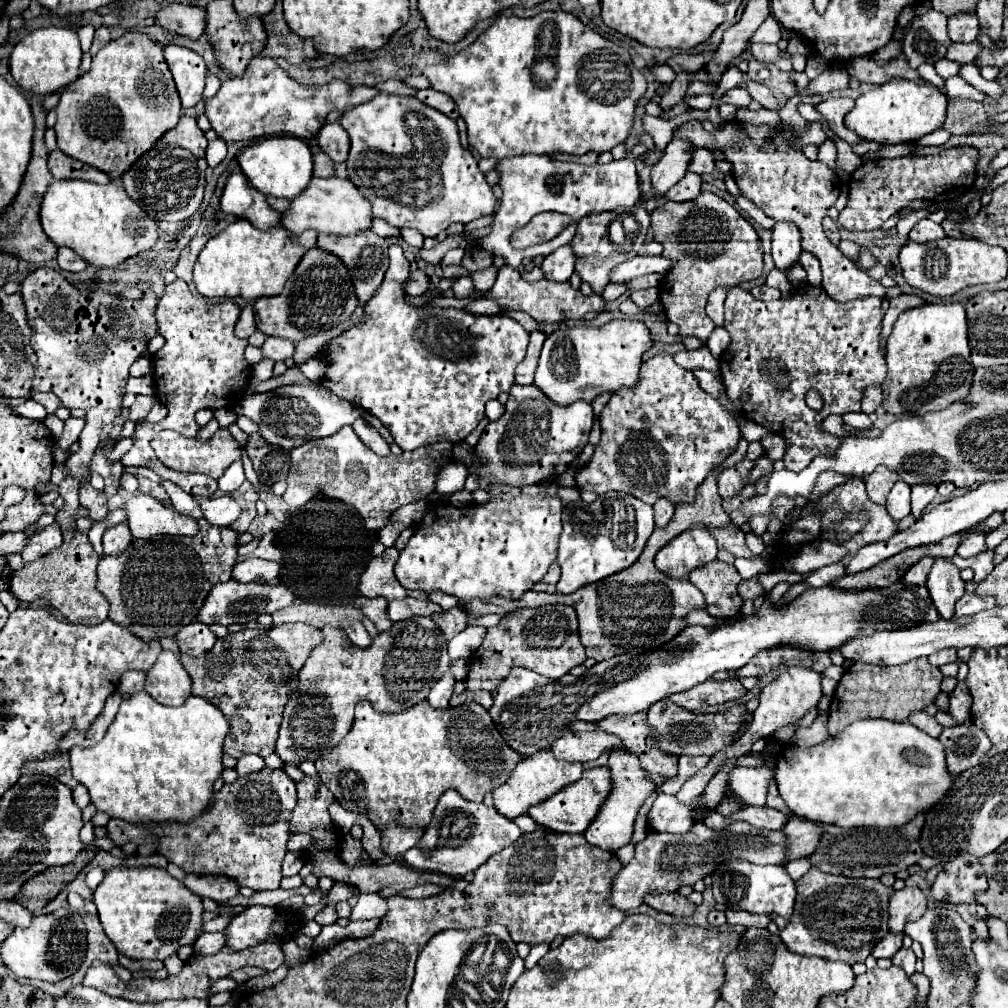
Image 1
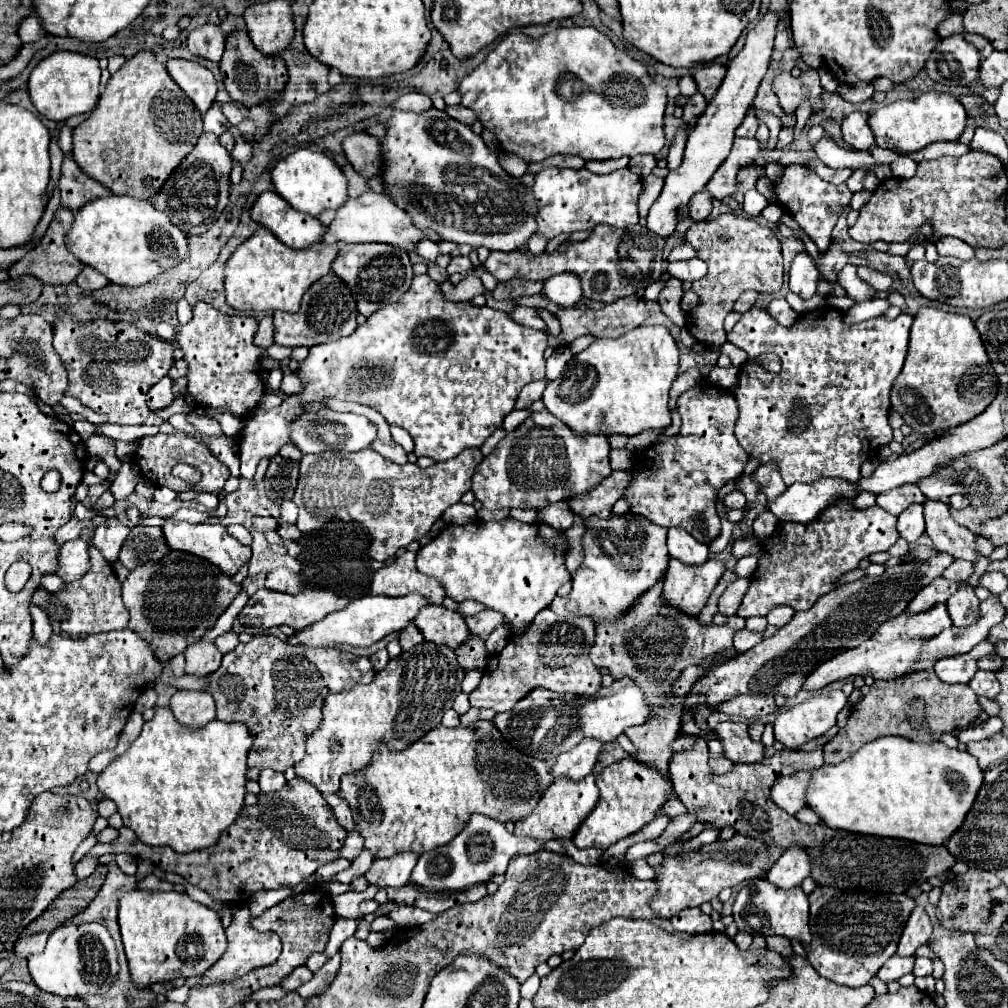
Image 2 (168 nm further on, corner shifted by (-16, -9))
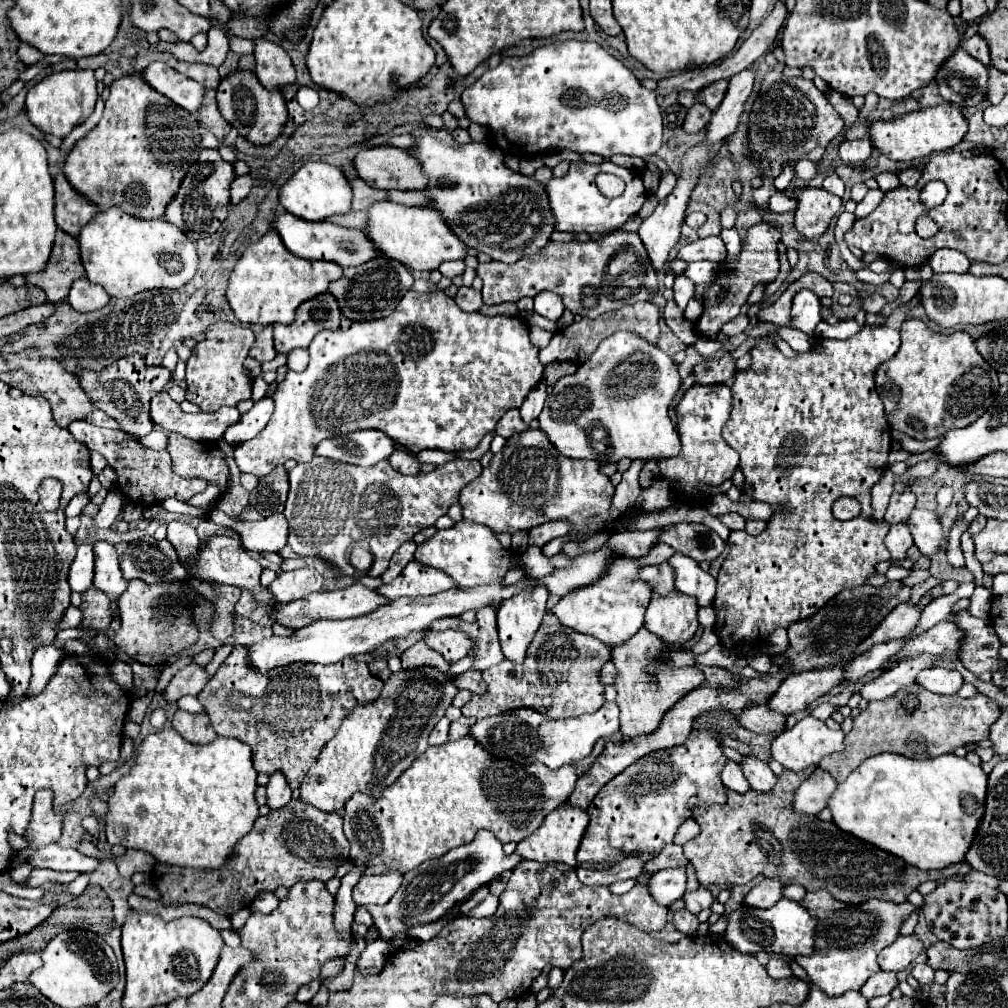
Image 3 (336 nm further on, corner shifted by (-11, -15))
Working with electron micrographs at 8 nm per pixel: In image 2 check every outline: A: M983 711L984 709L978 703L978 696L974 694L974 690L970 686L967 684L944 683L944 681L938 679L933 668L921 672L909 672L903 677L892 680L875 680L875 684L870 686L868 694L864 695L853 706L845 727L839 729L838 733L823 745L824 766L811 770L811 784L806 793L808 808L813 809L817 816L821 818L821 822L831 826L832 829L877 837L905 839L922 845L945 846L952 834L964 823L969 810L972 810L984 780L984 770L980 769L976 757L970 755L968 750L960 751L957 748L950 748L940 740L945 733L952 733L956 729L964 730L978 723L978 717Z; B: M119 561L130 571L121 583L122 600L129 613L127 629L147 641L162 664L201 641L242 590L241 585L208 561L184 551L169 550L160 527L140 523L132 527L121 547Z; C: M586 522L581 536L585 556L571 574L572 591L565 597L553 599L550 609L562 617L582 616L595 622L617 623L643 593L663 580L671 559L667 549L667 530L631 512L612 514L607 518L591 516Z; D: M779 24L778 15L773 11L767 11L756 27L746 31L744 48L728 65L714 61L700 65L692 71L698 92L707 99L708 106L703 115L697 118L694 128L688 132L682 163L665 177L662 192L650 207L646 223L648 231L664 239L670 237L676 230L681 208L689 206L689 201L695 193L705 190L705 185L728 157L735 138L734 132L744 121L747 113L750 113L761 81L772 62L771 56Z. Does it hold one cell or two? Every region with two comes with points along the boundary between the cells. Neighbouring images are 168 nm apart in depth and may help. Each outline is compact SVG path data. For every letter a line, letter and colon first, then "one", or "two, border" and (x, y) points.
A: two, border (939, 741), (924, 743), (897, 735), (879, 736), (866, 742), (844, 760), (824, 764)
B: two, border (170, 550), (166, 556), (159, 560), (144, 562), (130, 571)
C: one
D: two, border (726, 65), (725, 75), (715, 95), (708, 101)

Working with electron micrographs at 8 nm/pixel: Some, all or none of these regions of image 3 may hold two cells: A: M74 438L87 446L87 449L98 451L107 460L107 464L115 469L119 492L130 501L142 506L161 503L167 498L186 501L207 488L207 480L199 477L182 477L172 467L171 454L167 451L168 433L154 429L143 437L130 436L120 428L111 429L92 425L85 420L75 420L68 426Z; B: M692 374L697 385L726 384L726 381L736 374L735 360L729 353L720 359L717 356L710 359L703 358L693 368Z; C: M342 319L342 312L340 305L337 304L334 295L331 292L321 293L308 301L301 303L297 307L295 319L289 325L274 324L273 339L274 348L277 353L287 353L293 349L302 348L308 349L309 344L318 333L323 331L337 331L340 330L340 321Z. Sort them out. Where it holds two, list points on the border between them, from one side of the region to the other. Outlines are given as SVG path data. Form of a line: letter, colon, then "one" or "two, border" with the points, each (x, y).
A: two, border (131, 437), (148, 448), (166, 448)
B: one
C: one

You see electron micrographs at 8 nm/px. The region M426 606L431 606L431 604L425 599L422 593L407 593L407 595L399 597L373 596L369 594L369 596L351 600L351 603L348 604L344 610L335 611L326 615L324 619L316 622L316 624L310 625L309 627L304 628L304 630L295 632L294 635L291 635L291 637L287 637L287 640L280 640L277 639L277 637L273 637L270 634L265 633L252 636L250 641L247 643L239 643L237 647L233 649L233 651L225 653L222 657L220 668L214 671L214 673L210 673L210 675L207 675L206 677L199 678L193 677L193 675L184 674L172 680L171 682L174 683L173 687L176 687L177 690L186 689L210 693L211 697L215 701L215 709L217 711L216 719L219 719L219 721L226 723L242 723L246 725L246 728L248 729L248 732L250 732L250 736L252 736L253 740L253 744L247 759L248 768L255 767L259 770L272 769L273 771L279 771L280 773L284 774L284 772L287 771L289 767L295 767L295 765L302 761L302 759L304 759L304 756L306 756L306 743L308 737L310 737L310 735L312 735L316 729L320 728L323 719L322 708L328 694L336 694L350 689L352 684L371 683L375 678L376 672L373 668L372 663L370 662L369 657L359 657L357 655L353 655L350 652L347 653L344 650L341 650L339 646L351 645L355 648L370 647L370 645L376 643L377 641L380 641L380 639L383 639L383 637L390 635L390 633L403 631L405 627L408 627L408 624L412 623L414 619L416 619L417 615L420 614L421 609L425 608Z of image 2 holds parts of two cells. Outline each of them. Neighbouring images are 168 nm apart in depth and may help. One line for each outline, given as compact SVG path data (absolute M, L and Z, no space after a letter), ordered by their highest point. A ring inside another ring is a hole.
M407 593L407 595L399 597L369 594L369 596L351 600L344 610L330 613L316 624L295 632L291 637L287 637L287 643L313 648L339 648L340 645L367 648L390 633L403 631L426 606L431 606L431 604L422 593Z
M270 634L252 636L247 643L239 643L233 651L225 653L220 668L206 677L184 674L171 682L177 690L186 689L210 693L215 701L216 719L226 723L246 725L253 744L248 754L248 768L272 769L284 774L289 767L295 767L306 756L308 737L320 728L322 708L328 694L336 694L351 688L352 684L371 683L376 672L369 657L347 653L340 648L313 648L304 645L290 645Z

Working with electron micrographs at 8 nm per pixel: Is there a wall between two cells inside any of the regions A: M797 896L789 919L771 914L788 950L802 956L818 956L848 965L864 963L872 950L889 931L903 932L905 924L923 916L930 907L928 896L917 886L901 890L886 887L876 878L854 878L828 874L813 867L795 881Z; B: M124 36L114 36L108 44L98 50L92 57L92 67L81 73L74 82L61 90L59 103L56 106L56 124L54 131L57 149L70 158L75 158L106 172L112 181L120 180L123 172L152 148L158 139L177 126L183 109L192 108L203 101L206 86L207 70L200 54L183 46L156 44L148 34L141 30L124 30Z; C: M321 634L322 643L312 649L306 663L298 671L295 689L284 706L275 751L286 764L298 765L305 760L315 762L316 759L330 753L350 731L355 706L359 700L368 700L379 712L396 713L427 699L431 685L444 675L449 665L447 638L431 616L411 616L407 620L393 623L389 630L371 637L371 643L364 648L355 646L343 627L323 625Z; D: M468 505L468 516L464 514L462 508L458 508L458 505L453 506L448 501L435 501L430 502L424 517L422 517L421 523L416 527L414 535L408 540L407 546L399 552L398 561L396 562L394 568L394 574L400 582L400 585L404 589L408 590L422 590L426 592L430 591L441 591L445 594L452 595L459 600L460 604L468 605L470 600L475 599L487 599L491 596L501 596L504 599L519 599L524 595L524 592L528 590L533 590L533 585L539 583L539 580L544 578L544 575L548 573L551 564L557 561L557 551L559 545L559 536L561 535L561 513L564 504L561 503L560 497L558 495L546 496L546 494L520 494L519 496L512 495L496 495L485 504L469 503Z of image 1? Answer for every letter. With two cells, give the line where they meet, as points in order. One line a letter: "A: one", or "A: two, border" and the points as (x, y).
A: two, border (893, 890), (889, 895), (887, 906), (887, 925), (889, 930)
B: two, border (164, 47), (163, 57), (173, 78), (173, 84), (182, 109)
C: one
D: one

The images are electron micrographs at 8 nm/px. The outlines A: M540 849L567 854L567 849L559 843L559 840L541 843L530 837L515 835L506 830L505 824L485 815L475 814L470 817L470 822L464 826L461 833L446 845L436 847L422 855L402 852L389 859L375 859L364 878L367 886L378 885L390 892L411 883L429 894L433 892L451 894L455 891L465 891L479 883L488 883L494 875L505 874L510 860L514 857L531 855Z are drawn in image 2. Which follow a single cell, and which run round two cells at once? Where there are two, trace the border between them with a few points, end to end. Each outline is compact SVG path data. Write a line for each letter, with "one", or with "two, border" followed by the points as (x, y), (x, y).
A: two, border (419, 855), (409, 875), (408, 880), (410, 882)

